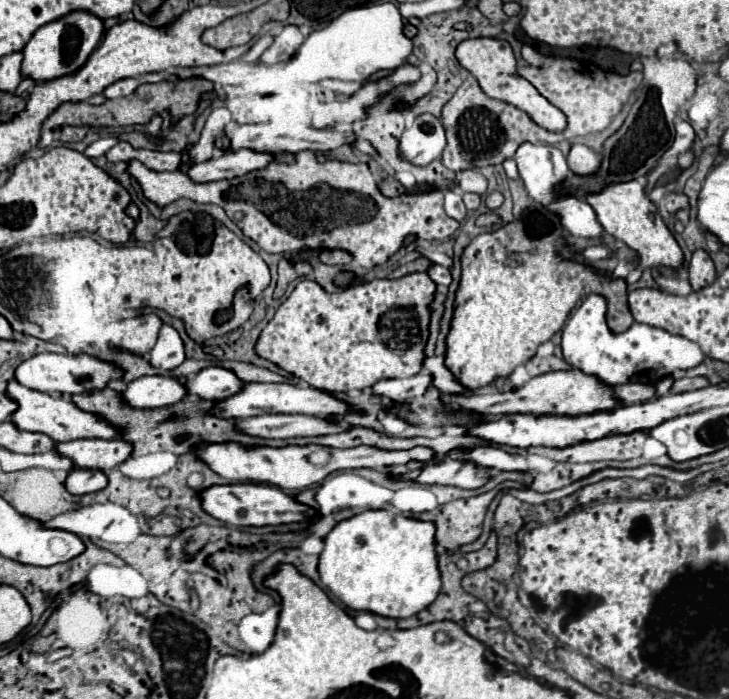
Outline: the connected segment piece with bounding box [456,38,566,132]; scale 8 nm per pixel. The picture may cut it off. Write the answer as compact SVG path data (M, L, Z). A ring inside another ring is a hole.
M474 38L474 40L464 40L456 48L456 58L458 62L476 76L480 88L484 94L490 98L508 102L520 110L524 110L538 126L542 126L548 132L562 132L566 128L566 116L560 108L550 104L526 78L522 78L516 72L516 58L512 54L512 48L504 40L496 38Z

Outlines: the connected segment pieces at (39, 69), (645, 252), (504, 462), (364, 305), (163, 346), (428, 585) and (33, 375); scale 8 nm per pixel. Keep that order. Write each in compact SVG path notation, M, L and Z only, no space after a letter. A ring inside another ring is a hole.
M70 12L68 16L54 20L34 32L26 48L22 50L24 60L22 60L22 78L30 78L36 84L40 82L50 82L54 78L62 78L68 74L74 74L80 70L88 56L94 52L102 38L102 20L96 18L94 14L88 12Z
M630 180L630 182L614 182L608 184L604 190L598 194L588 194L586 202L596 210L598 220L606 234L612 234L614 238L622 240L628 248L640 254L640 268L652 268L652 266L666 266L680 270L684 264L684 254L682 248L678 246L676 238L672 232L666 228L662 222L662 216L658 214L656 204L644 194L646 182L640 180Z
M480 446L478 450L470 450L470 454L448 454L448 458L470 458L472 462L478 462L478 466L486 468L528 472L528 462L524 456L508 454L496 446Z
M426 272L408 274L400 280L372 280L328 294L312 280L300 282L280 304L274 318L256 340L256 354L308 382L312 388L328 392L364 390L380 378L408 378L422 370L422 350L428 338L430 302L436 284ZM392 308L413 310L420 330L420 342L408 350L390 350L378 338L378 320Z
M164 324L158 334L156 346L150 350L150 364L156 370L174 370L184 362L184 342L178 332Z
M364 510L358 516L352 516L348 520L342 520L326 538L324 538L324 549L320 554L320 564L318 564L318 572L320 572L320 580L322 584L334 594L338 596L348 608L352 610L362 610L362 612L372 612L378 616L386 616L386 618L408 618L418 614L420 610L424 610L426 606L430 606L430 602L434 602L434 598L440 592L440 570L438 570L438 554L436 554L436 542L434 542L434 524L432 522L420 522L420 520L412 520L412 518L390 518L386 510Z
M36 354L28 360L24 360L16 372L14 378L32 390L38 392L62 392L62 394L82 394L82 390L94 390L94 388L106 388L110 380L122 378L122 370L110 362L102 362L94 356L70 356L70 354Z

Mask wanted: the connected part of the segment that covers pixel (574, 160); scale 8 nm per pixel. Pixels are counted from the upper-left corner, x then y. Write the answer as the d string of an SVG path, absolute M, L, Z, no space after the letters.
M572 144L570 154L568 154L568 166L574 174L578 176L588 176L600 170L602 164L602 154L594 152L592 148L584 144Z

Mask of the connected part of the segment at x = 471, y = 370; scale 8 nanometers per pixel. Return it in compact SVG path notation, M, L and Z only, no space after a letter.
M530 208L526 214L522 214L512 224L502 226L498 232L492 234L480 234L476 236L466 250L462 252L460 266L462 266L462 278L460 286L456 290L454 300L454 316L450 322L450 332L446 336L446 368L454 374L454 378L466 388L466 390L478 390L494 382L494 378L502 374L512 374L512 370L520 364L526 364L538 350L538 346L546 340L550 340L566 322L568 314L576 306L578 298L588 296L592 292L604 294L608 302L608 328L618 334L632 326L632 314L628 310L626 302L626 282L624 280L612 280L596 274L592 268L582 266L578 262L566 262L558 256L564 240L562 240L562 226L558 226L558 218L550 214L546 208Z

